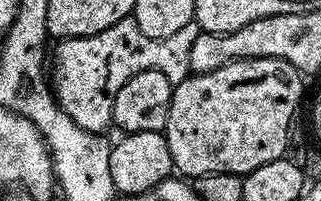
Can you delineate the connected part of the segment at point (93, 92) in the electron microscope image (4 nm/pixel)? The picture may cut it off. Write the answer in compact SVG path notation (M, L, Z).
M130 16L97 35L62 38L56 42L56 49L54 46L51 61L51 86L56 101L82 130L104 134L113 123L116 95L133 75L145 70L159 70L173 87L190 76L189 52L199 32L199 25L192 19L176 34L157 40L145 35L134 16Z

